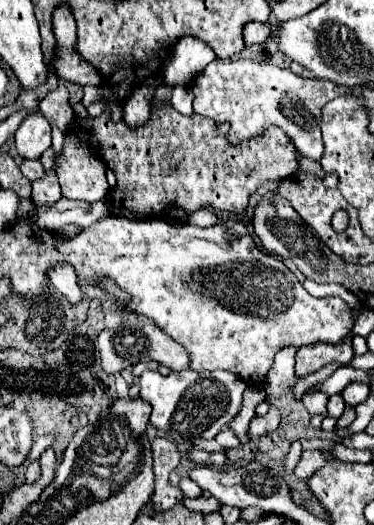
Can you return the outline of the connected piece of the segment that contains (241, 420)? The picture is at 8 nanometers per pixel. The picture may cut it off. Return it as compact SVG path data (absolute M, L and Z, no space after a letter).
M241 414L241 416L237 416L237 418L231 422L231 428L235 430L235 434L239 436L239 440L241 440L241 442L247 442L247 440L249 440L249 438L247 438L249 420L251 420L251 416L247 416L247 414Z

